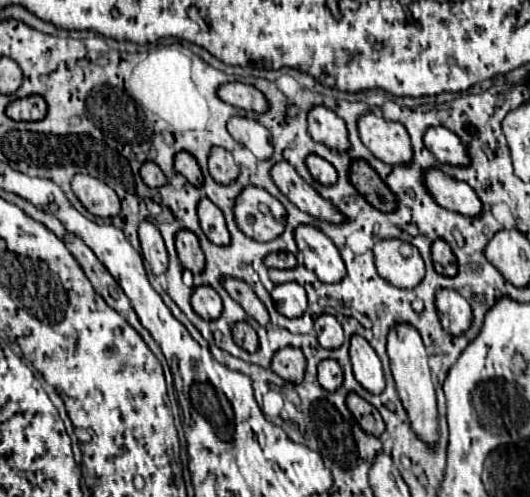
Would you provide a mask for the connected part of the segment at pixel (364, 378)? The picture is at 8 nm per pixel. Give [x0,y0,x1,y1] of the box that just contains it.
[349,335,385,395]

